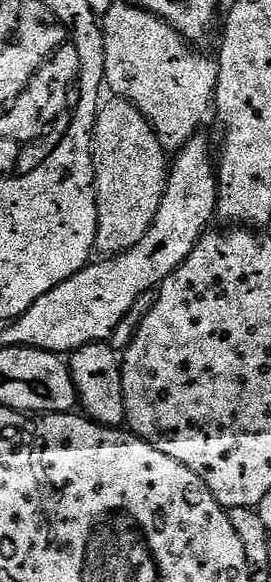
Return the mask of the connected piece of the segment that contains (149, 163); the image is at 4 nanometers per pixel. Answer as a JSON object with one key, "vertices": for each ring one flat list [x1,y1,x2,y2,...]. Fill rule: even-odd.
{"vertices":[[117,96,109,100,99,105,98,119,94,121,94,191,98,193,98,235,94,245,103,250,103,255,113,256,125,254,140,244,148,228,152,228,166,191,168,152,160,144,153,126,131,102]]}

